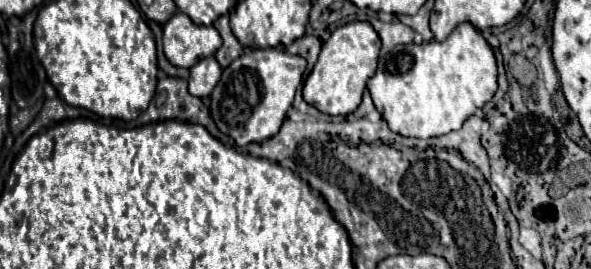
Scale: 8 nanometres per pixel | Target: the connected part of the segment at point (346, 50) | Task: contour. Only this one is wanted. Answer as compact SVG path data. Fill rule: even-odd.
M352 21L338 27L322 45L318 61L304 81L304 101L326 115L350 115L362 101L366 81L376 73L379 51L380 38L370 23Z

